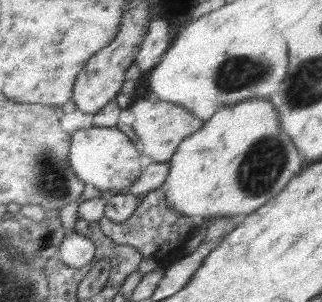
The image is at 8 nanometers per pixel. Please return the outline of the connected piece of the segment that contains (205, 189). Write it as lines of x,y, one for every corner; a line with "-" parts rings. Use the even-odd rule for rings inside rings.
250,99
221,108
205,120
202,129
180,143
175,157
170,161
172,171
164,186
169,189
168,199
173,210
197,221
216,216
247,216
274,199
288,181
298,175
304,158
304,154
296,149
291,136
283,132
275,105
266,99

